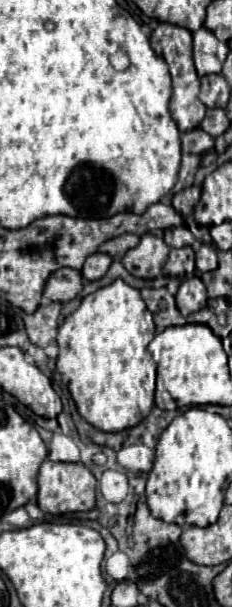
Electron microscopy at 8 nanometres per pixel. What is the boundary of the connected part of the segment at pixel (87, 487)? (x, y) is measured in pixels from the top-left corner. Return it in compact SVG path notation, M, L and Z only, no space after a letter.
M45 460L39 468L39 492L37 492L37 504L43 512L49 514L63 514L63 512L81 512L95 508L95 496L97 496L97 480L91 474L89 468L85 468L81 462L67 464L67 462L51 462Z

